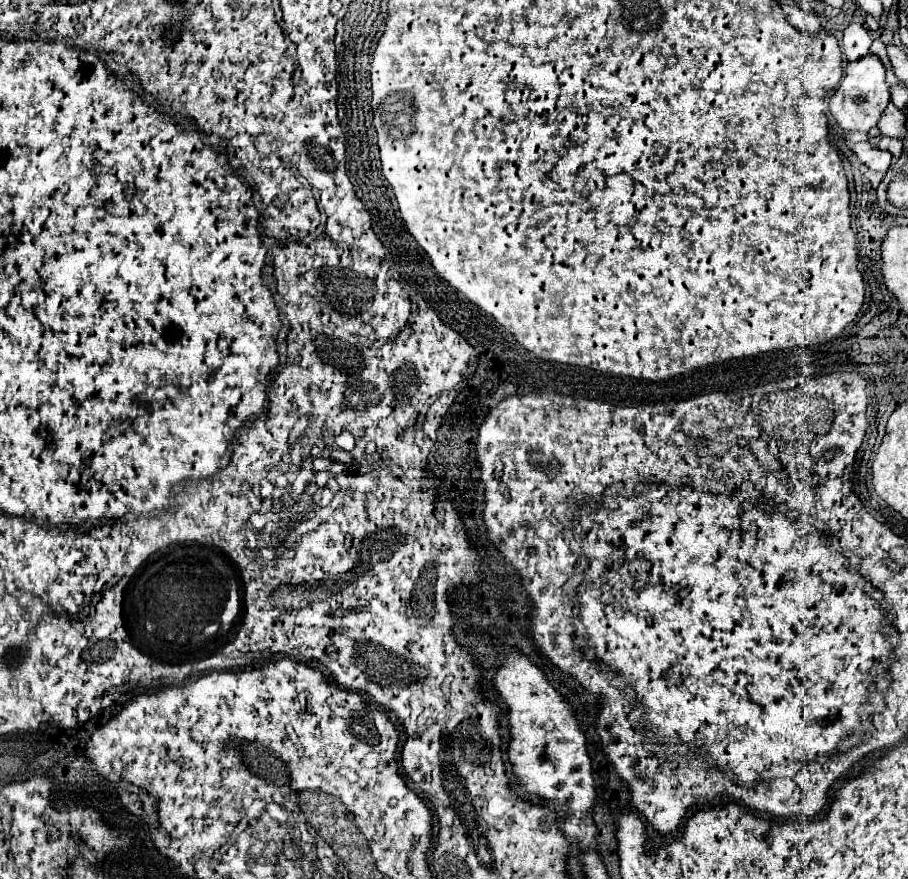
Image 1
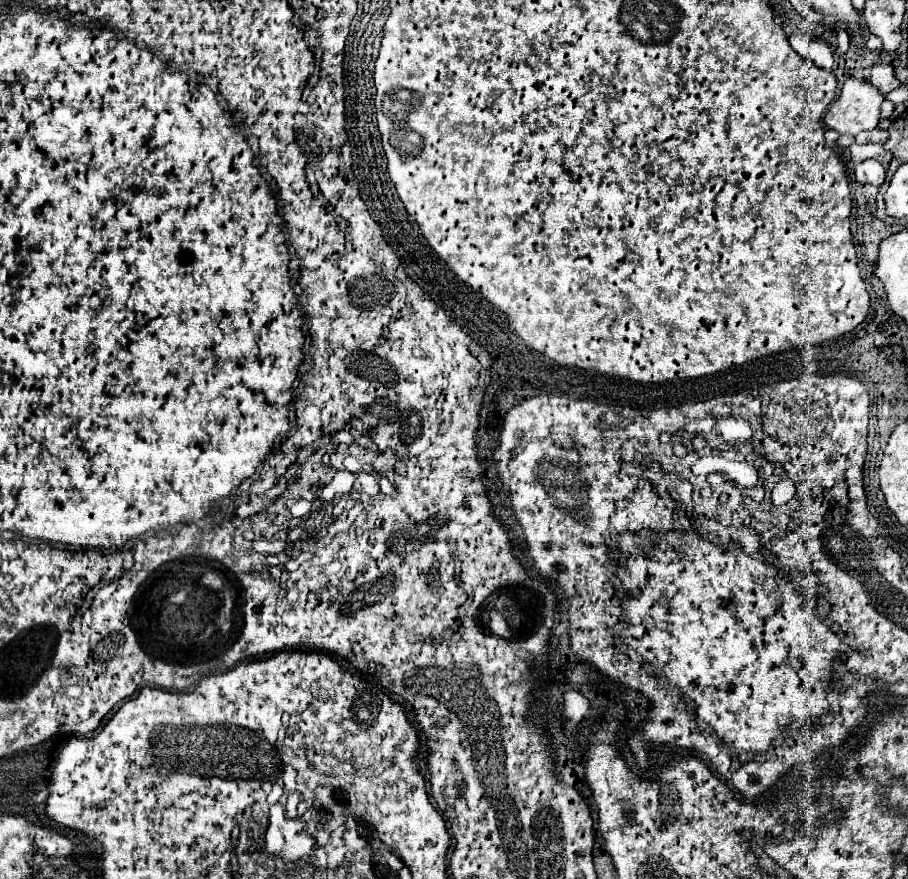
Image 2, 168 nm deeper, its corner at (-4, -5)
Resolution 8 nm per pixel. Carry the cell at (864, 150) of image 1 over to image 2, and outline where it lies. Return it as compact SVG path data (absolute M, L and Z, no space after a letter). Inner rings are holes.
M864 161L864 163L858 163L856 165L856 171L854 171L854 177L858 183L868 183L868 185L876 185L880 187L884 183L884 177L886 177L886 167L880 165L878 161Z

